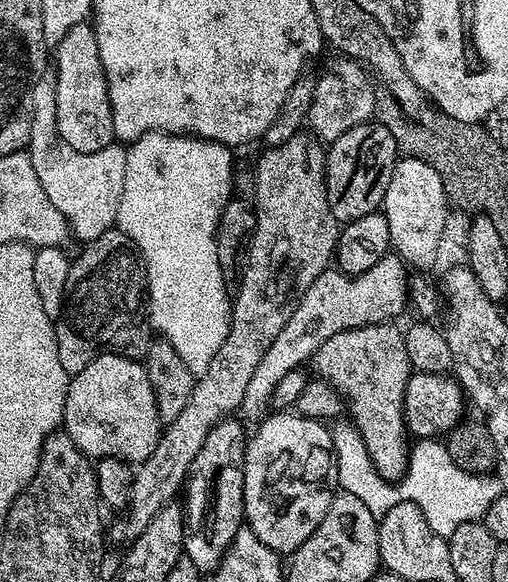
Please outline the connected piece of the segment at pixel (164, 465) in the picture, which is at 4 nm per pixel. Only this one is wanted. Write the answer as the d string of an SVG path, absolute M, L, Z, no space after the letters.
M298 134L287 138L274 148L266 147L265 153L257 160L257 181L253 184L255 199L255 215L257 226L251 233L249 248L249 269L244 269L243 279L236 289L231 300L231 315L229 317L229 329L227 338L223 338L223 346L219 346L219 354L211 358L211 366L199 377L196 377L191 398L187 398L187 406L183 406L179 418L175 422L164 425L161 433L161 441L151 450L151 458L147 458L142 464L136 465L135 475L129 487L128 495L133 497L128 501L127 511L122 520L117 520L113 525L108 525L107 536L110 541L117 544L132 541L151 522L154 513L162 505L170 503L173 495L181 488L185 475L193 463L198 463L202 448L205 447L207 434L223 418L229 418L240 409L243 402L243 394L247 390L247 382L251 382L251 374L255 374L255 366L267 354L271 342L279 335L279 330L287 326L287 322L293 313L293 307L297 305L301 295L309 289L311 282L319 278L330 267L331 257L337 251L337 233L339 221L334 218L327 202L327 190L325 189L325 157L327 148L324 143L313 134Z

